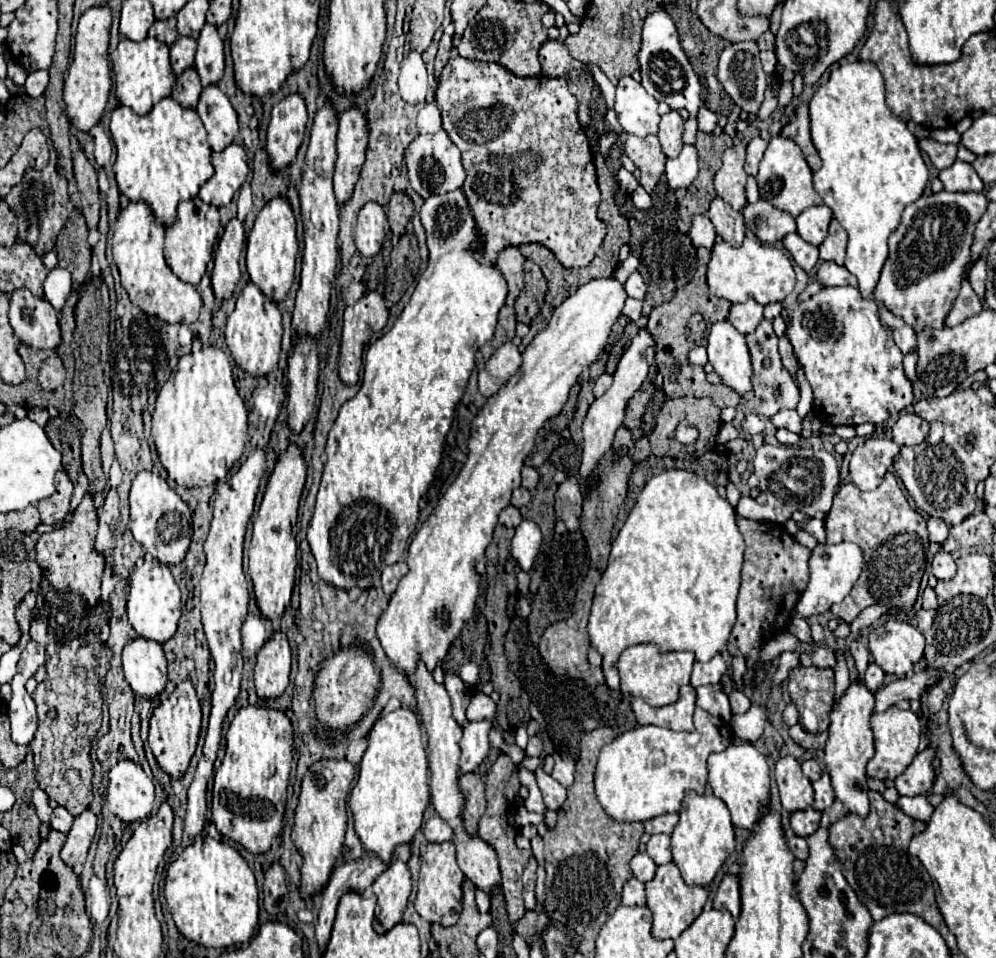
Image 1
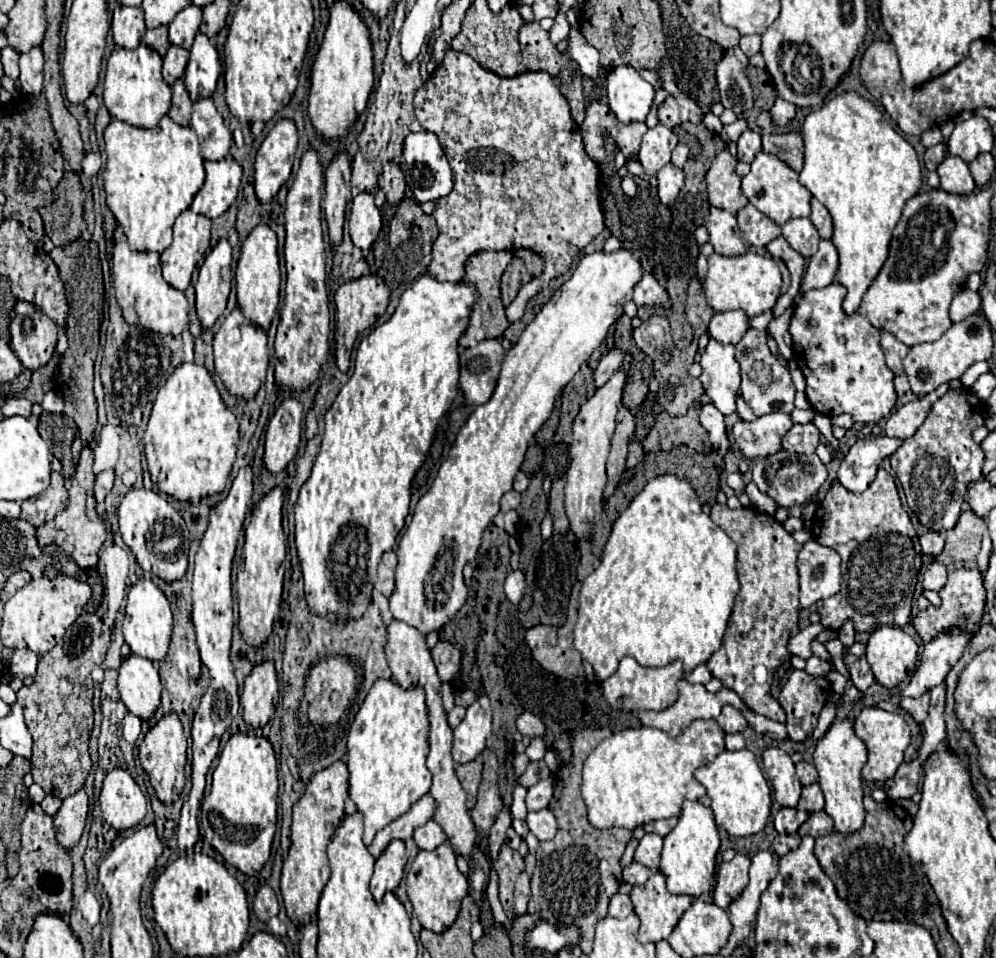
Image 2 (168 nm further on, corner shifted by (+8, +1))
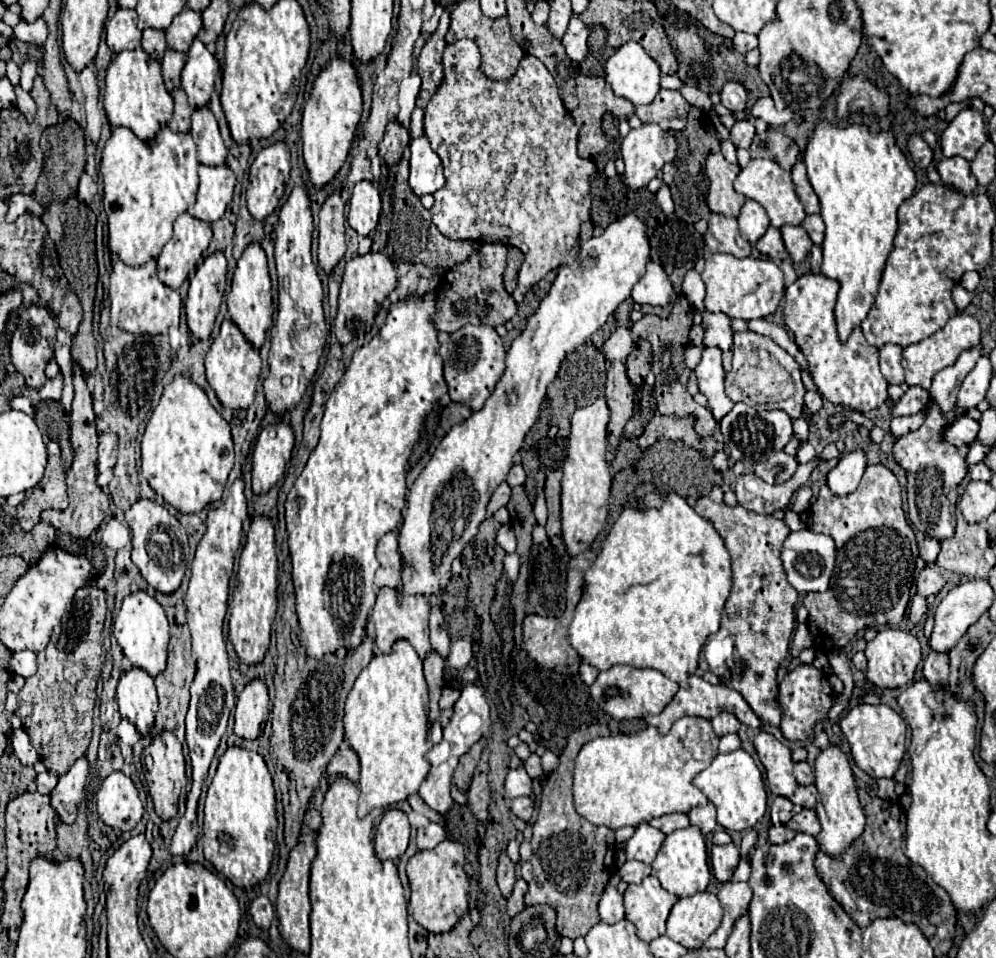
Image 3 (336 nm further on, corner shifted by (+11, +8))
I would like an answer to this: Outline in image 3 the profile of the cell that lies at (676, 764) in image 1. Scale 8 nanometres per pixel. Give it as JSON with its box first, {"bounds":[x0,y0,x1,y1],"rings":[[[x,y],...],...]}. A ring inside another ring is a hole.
{"bounds":[574,717,718,829],"rings":[[[682,717],[682,719],[678,719],[678,721],[672,725],[672,729],[670,729],[668,735],[662,735],[656,727],[646,727],[646,729],[642,729],[642,731],[630,733],[630,735],[620,733],[620,735],[598,737],[598,739],[586,743],[586,745],[580,749],[580,753],[578,753],[576,761],[574,761],[574,803],[576,803],[576,811],[578,811],[582,817],[586,817],[590,823],[594,823],[594,825],[606,825],[606,827],[610,827],[610,829],[618,829],[618,827],[626,827],[626,825],[638,827],[638,825],[644,823],[644,821],[650,821],[650,819],[654,819],[654,817],[662,817],[662,815],[668,815],[668,813],[688,813],[692,807],[696,807],[696,805],[706,805],[706,803],[708,803],[708,797],[706,797],[698,787],[692,785],[692,779],[694,779],[694,775],[698,775],[704,767],[708,767],[708,763],[712,763],[712,759],[714,759],[716,755],[718,755],[718,737],[714,737],[712,723],[710,723],[708,719],[700,719],[700,717]]]}

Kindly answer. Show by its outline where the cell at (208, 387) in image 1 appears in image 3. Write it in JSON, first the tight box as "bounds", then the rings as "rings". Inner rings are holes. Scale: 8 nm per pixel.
{"bounds":[140,373,234,513],"rings":[[[178,373],[164,387],[164,393],[154,413],[146,423],[146,431],[142,437],[142,469],[140,469],[142,475],[146,477],[150,487],[180,513],[196,513],[204,509],[208,503],[218,501],[222,497],[232,465],[234,465],[234,445],[228,421],[212,407],[206,391],[200,385],[196,385],[188,373]]]}

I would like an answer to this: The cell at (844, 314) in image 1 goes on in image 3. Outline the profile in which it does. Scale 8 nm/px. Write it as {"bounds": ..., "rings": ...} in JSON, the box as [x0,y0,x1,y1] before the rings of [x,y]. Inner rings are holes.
{"bounds":[784,275,888,413],"rings":[[[802,275],[786,289],[784,305],[784,323],[786,329],[794,335],[796,345],[804,353],[812,381],[818,393],[834,403],[844,405],[860,413],[878,409],[888,399],[888,381],[880,373],[878,349],[872,347],[860,327],[852,331],[846,343],[840,343],[834,323],[834,303],[840,285],[834,279],[824,275]]]}

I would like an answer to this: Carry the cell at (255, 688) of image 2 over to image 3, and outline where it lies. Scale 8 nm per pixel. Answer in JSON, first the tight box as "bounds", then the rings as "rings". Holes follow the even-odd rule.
{"bounds":[234,679,268,739],"rings":[[[252,679],[236,701],[234,733],[244,739],[256,739],[268,719],[268,687],[262,679]]]}

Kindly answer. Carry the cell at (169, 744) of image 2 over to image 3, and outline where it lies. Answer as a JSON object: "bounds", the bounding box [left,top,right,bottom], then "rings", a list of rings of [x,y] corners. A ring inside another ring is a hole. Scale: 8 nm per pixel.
{"bounds":[142,731,188,819],"rings":[[[160,731],[148,747],[142,751],[142,765],[144,765],[144,777],[148,783],[150,797],[154,801],[154,809],[162,819],[172,819],[176,817],[178,811],[178,797],[182,789],[186,789],[188,779],[186,779],[186,763],[182,755],[182,743],[172,731]]]}

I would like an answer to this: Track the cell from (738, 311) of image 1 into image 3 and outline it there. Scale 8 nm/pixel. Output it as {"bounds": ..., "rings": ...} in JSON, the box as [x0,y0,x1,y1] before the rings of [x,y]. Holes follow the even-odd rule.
{"bounds":[702,313,732,351],"rings":[[[702,313],[702,327],[704,327],[704,345],[706,347],[720,347],[728,351],[732,347],[732,317],[724,313]]]}

